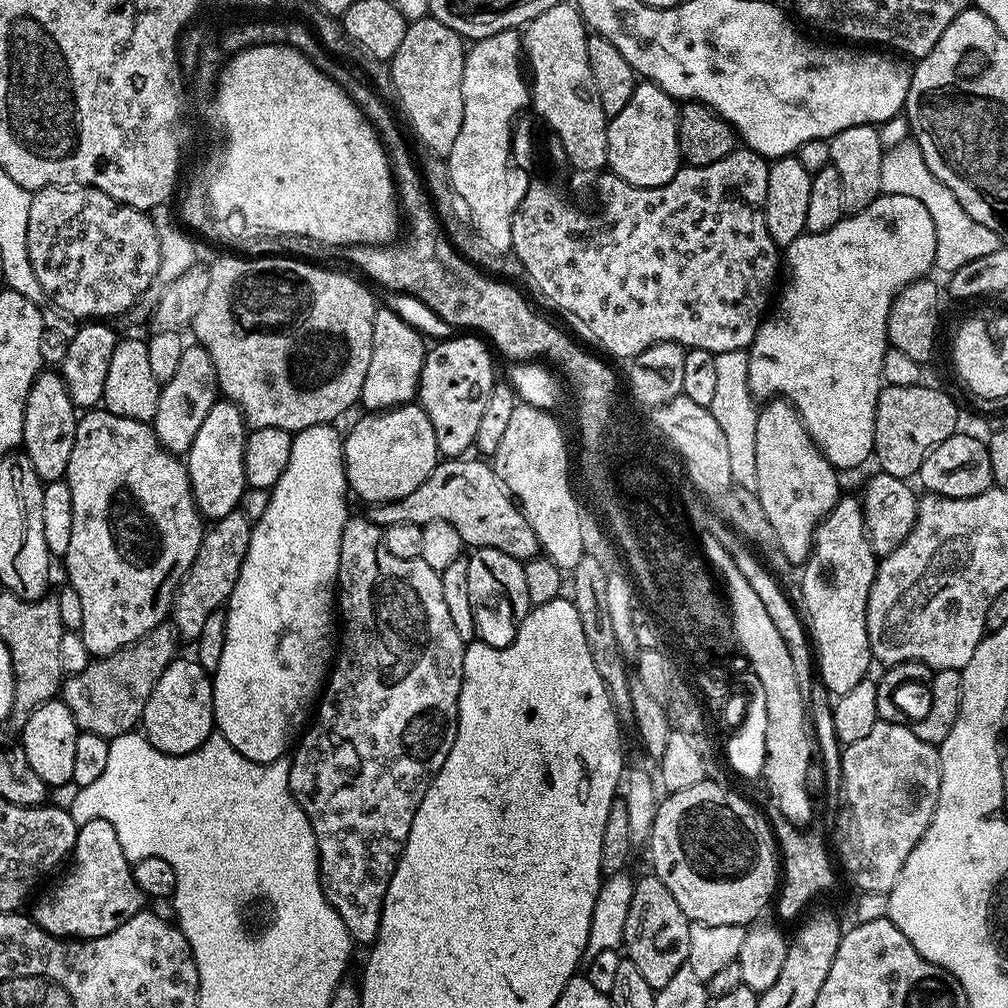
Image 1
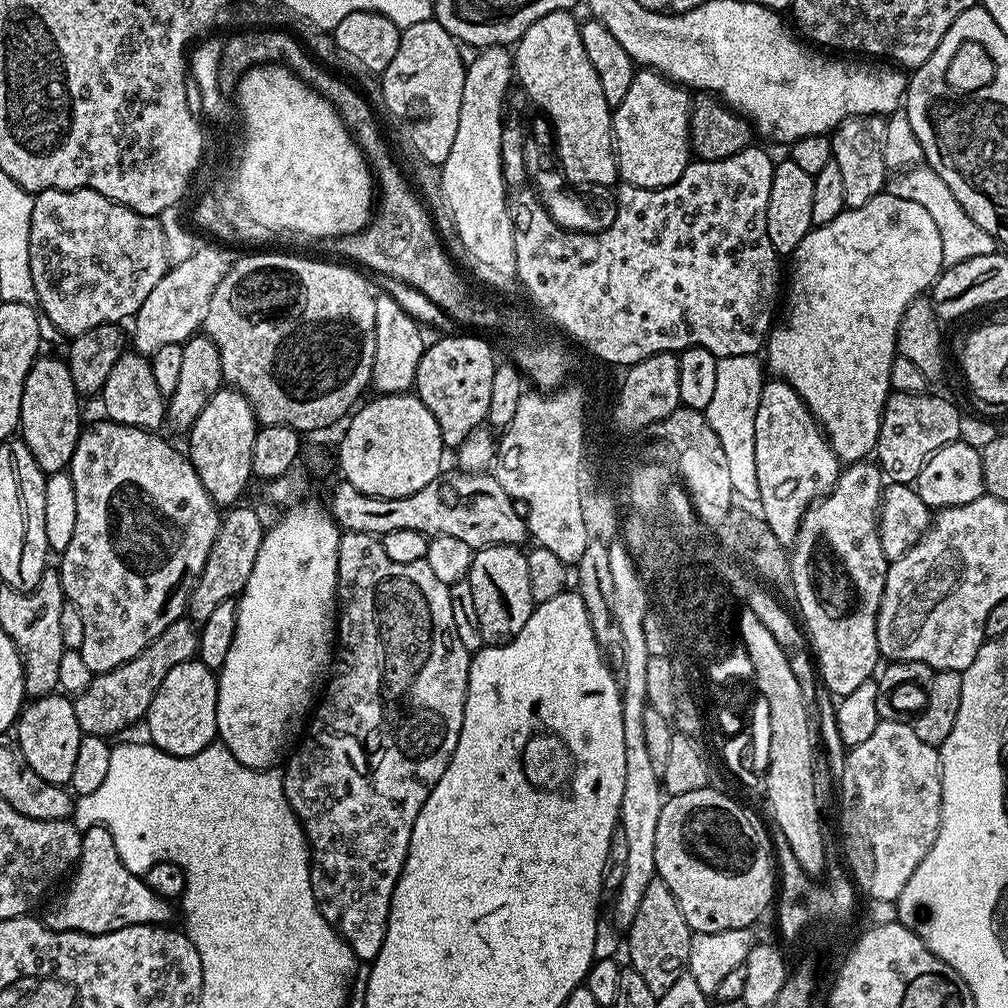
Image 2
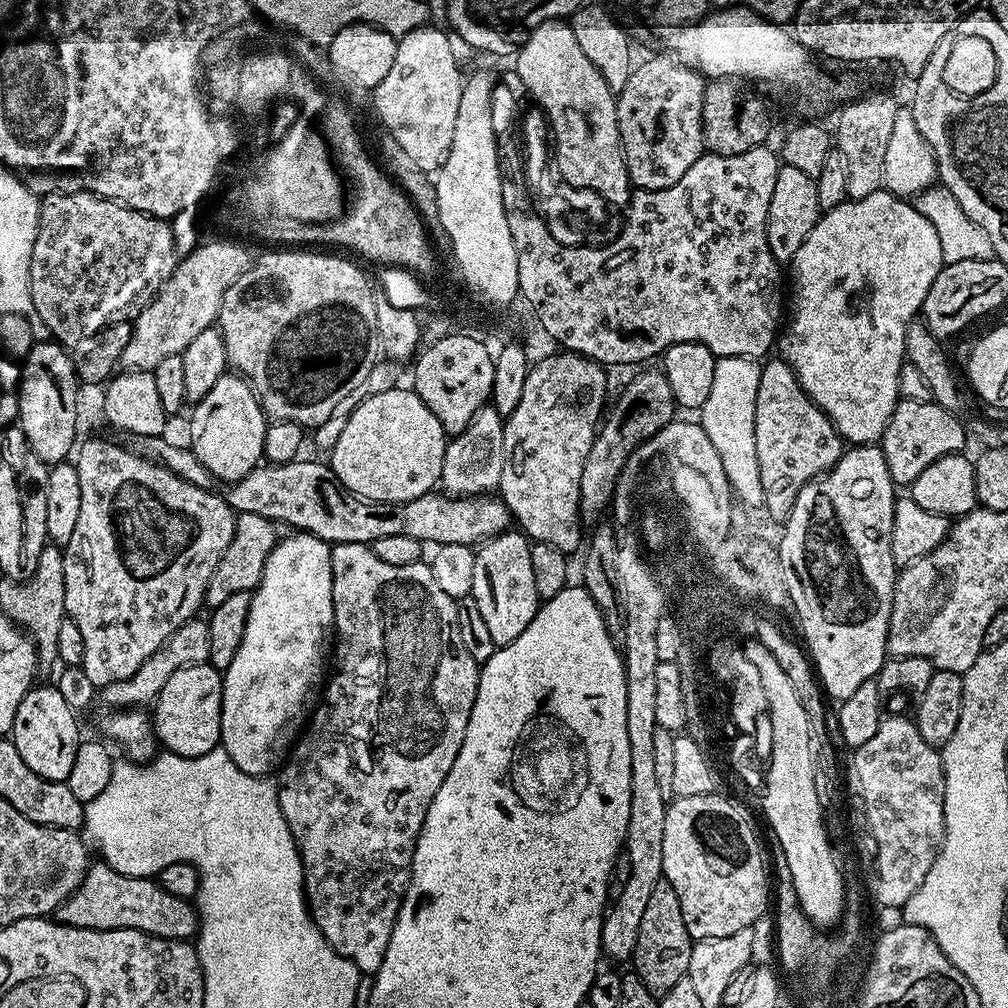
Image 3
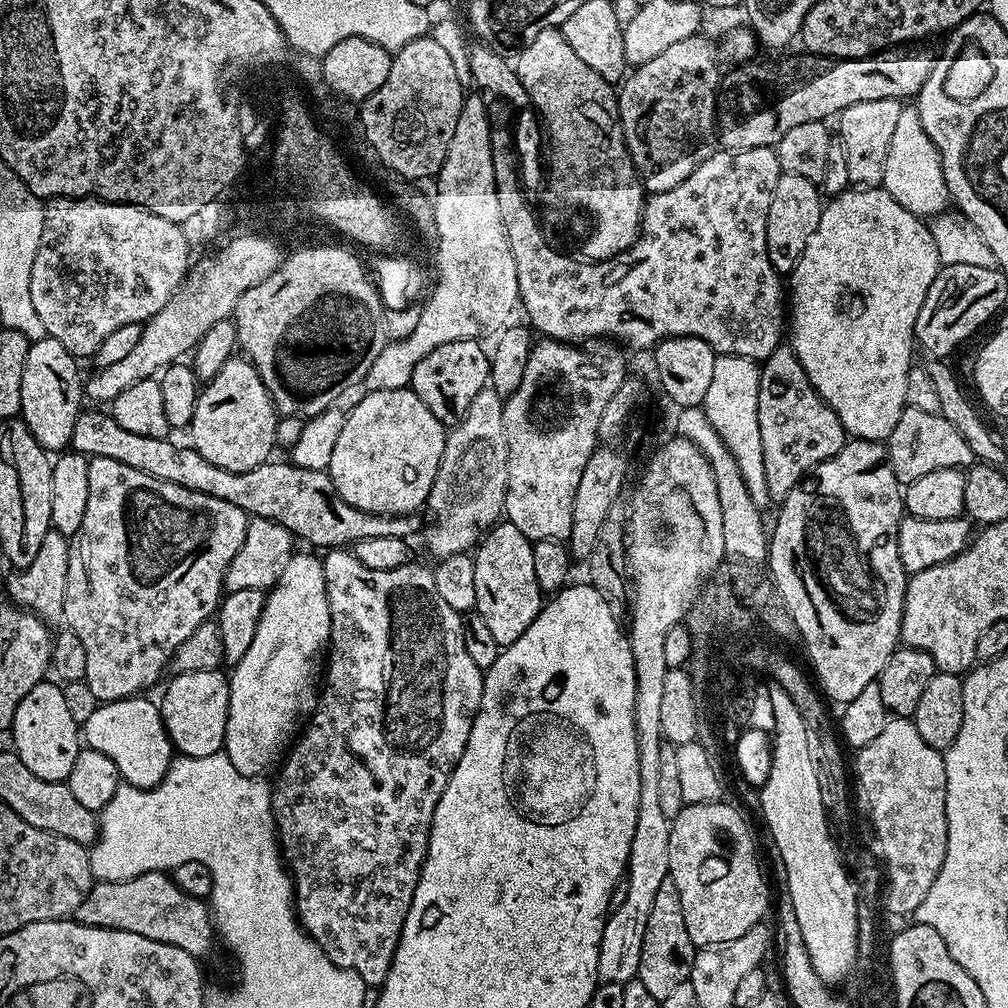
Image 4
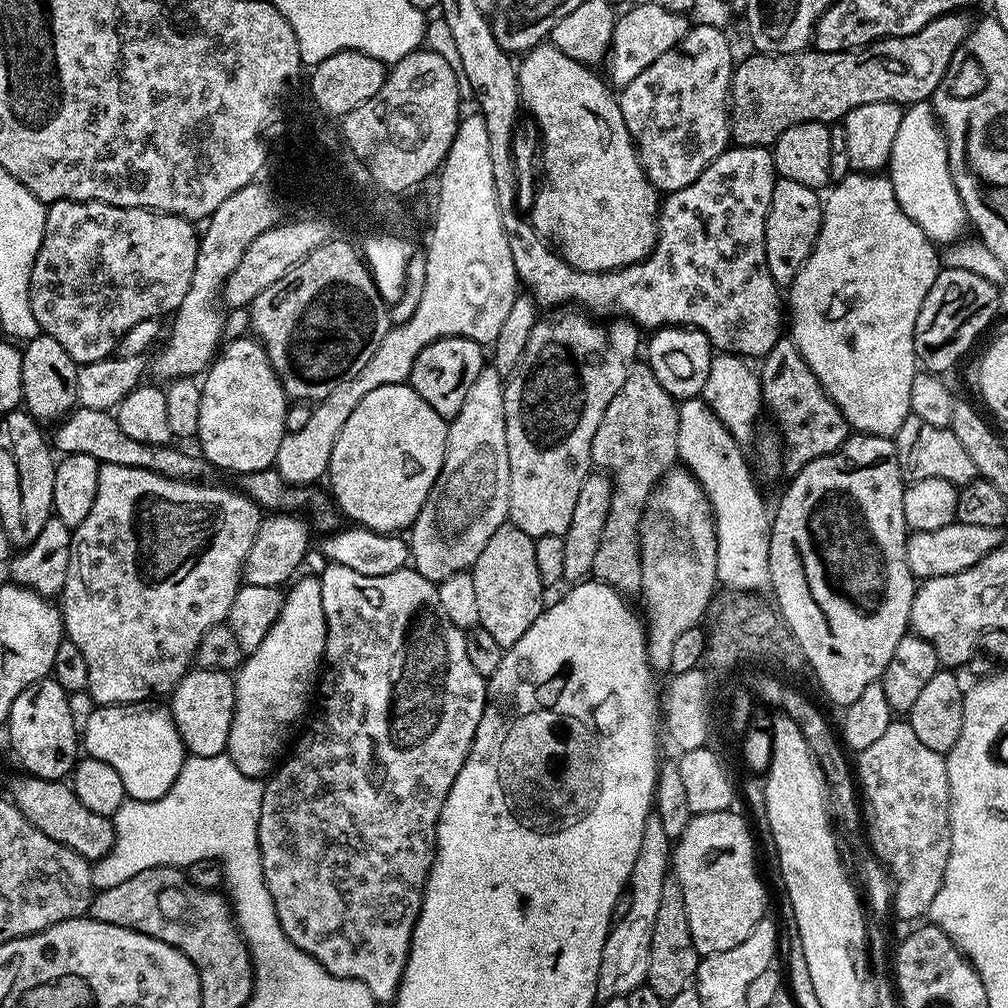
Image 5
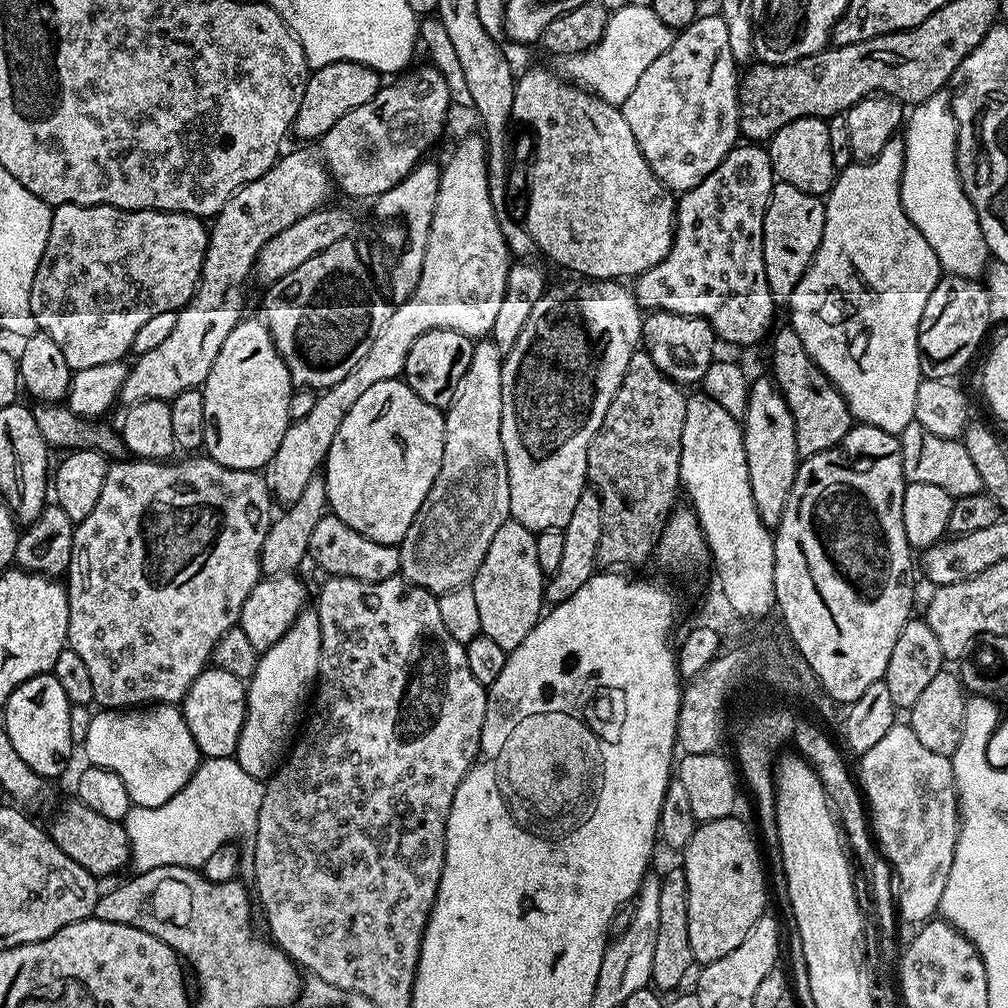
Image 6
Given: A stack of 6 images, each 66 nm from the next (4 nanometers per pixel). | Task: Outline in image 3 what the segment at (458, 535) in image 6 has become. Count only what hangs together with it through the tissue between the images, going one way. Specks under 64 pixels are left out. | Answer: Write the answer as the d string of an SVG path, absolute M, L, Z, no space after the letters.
M485 406L470 418L470 426L462 434L451 437L444 445L440 484L443 491L453 498L492 494L499 489L504 461L504 421L498 410Z

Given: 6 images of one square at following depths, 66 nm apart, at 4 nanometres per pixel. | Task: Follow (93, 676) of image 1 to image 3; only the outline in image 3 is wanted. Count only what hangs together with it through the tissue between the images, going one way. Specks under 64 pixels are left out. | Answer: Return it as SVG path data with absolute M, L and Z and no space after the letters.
M193 618L187 620L181 628L174 630L174 634L169 638L167 645L160 648L150 658L146 658L146 662L142 662L142 666L134 674L130 674L130 678L126 678L122 682L114 682L102 689L102 700L104 696L105 702L109 704L109 709L112 710L143 709L155 701L156 696L162 690L162 686L166 686L170 674L174 674L174 670L182 670L186 666L194 666L195 664L206 664L209 654L210 630L207 619Z

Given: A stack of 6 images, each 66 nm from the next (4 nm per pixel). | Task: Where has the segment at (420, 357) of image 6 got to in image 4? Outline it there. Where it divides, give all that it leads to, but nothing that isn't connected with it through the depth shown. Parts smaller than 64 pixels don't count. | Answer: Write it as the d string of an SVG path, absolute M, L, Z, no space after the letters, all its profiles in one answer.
M459 340L446 342L438 346L438 350L430 350L418 366L414 366L412 392L422 398L426 410L438 418L438 422L445 426L457 424L458 421L470 410L470 402L478 398L483 388L489 387L488 361L490 359L483 343L474 340Z

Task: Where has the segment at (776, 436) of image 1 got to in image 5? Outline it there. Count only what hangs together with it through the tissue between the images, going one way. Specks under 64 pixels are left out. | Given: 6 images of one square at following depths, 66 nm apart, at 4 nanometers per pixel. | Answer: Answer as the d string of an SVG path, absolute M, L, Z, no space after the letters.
M782 338L770 346L770 350L759 361L760 398L765 409L772 411L776 419L778 435L782 445L782 468L785 473L795 474L814 458L836 452L850 435L846 418L836 403L822 390L814 370L806 366L806 358L791 338Z

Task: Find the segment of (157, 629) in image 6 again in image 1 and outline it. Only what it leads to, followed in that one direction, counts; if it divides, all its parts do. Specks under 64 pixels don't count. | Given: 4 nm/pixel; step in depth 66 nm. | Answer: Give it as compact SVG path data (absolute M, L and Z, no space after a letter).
M107 410L85 411L76 422L74 451L70 454L70 466L66 479L70 486L70 498L74 498L74 526L70 529L70 546L62 557L62 564L68 571L67 583L75 590L79 601L82 602L82 626L79 634L82 642L86 644L89 657L113 656L116 652L135 644L150 630L154 630L159 624L169 619L172 598L176 595L180 581L190 570L194 562L194 554L198 554L198 546L204 537L206 524L196 509L196 503L192 497L192 483L188 477L185 461L179 455L165 450L158 442L156 431L153 430L151 423L142 420L122 418Z

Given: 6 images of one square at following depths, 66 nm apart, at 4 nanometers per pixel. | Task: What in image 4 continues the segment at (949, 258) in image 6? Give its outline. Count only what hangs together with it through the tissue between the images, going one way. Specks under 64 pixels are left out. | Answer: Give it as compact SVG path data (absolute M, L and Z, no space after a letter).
M914 106L901 107L898 114L894 135L890 137L890 154L886 154L882 186L894 202L921 218L931 218L949 207L950 197L940 155L934 142L930 142L930 134L922 130L922 118L918 118L918 110Z

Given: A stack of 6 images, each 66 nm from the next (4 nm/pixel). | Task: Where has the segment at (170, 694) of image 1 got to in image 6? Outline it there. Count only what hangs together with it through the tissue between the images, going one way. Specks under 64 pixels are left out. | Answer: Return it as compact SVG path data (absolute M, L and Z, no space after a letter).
M211 666L204 669L184 695L182 711L190 734L198 746L201 757L222 758L232 756L238 746L238 734L242 734L242 722L246 718L248 689L245 681L234 678L234 674Z

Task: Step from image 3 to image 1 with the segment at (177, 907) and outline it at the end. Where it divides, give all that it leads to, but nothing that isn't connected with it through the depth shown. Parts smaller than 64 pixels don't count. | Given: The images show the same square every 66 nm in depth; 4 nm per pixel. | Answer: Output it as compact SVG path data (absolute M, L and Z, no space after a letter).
M102 818L79 825L72 847L72 869L40 896L40 901L30 909L32 921L44 932L61 938L93 940L118 930L130 918L142 911L146 897L134 882L132 864L114 834L114 826Z

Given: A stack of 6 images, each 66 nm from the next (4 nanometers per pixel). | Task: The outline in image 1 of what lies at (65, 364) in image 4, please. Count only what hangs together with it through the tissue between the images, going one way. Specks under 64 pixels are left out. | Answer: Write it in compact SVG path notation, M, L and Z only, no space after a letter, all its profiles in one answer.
M56 370L41 371L30 386L30 394L24 403L22 451L30 458L34 474L38 474L38 478L44 484L67 477L70 454L74 451L77 419L78 409L72 405L72 399L64 385L64 377Z

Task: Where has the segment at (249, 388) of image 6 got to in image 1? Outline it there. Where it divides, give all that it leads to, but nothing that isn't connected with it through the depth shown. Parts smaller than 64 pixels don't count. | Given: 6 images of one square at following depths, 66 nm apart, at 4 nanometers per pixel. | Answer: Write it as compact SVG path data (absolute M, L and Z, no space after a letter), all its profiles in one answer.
M217 399L216 404L206 414L198 430L198 438L186 453L188 477L192 483L192 497L196 509L205 521L215 522L226 518L226 514L237 511L240 499L248 488L244 469L244 447L249 429L244 423L240 407L231 400Z

